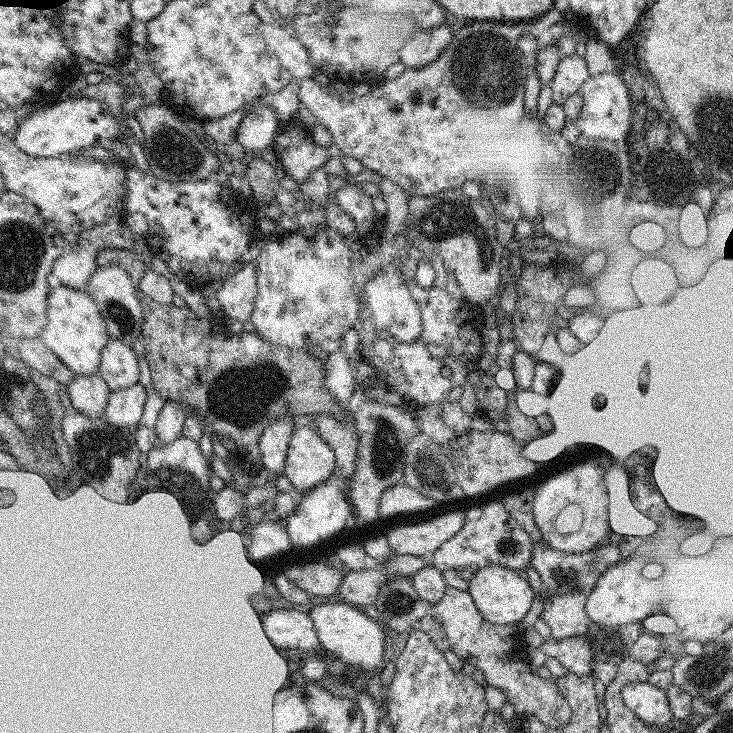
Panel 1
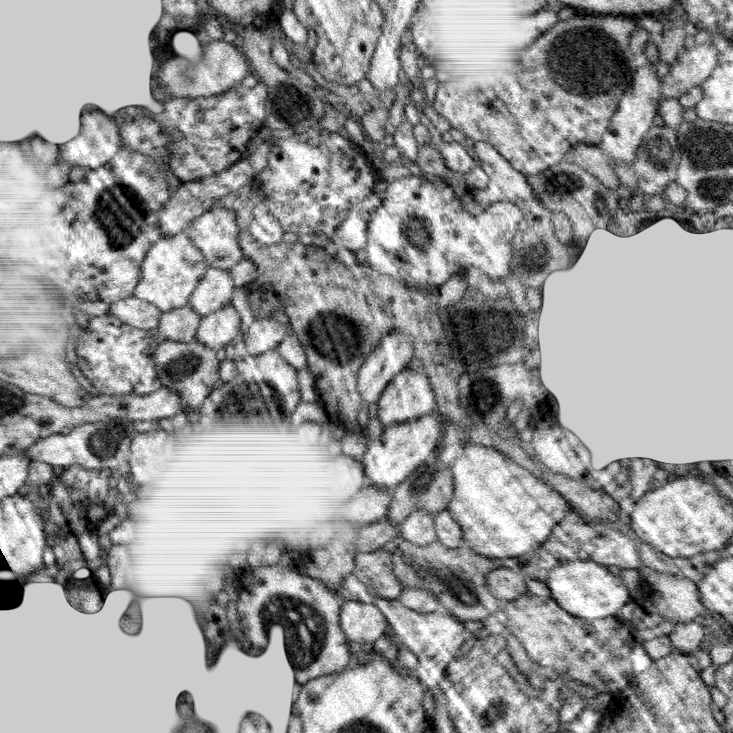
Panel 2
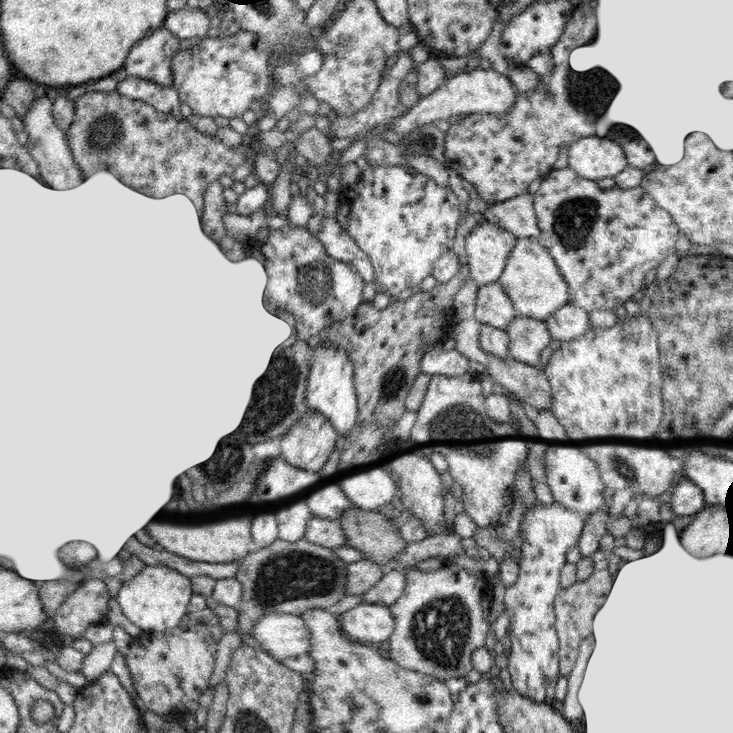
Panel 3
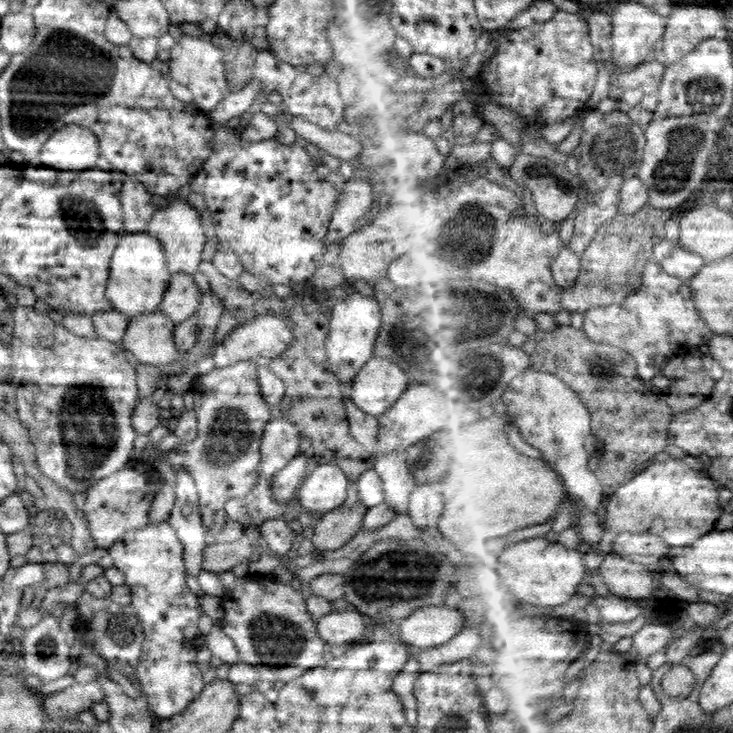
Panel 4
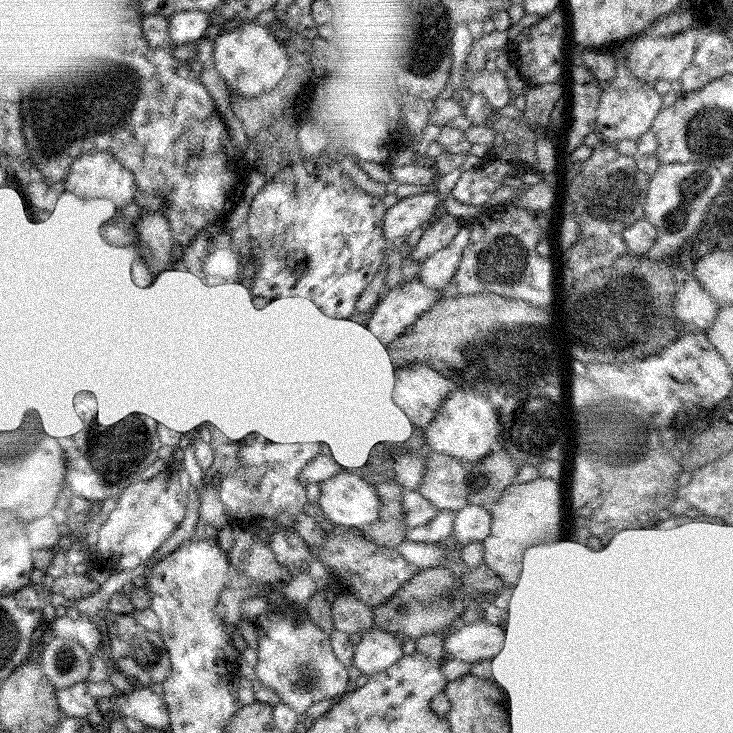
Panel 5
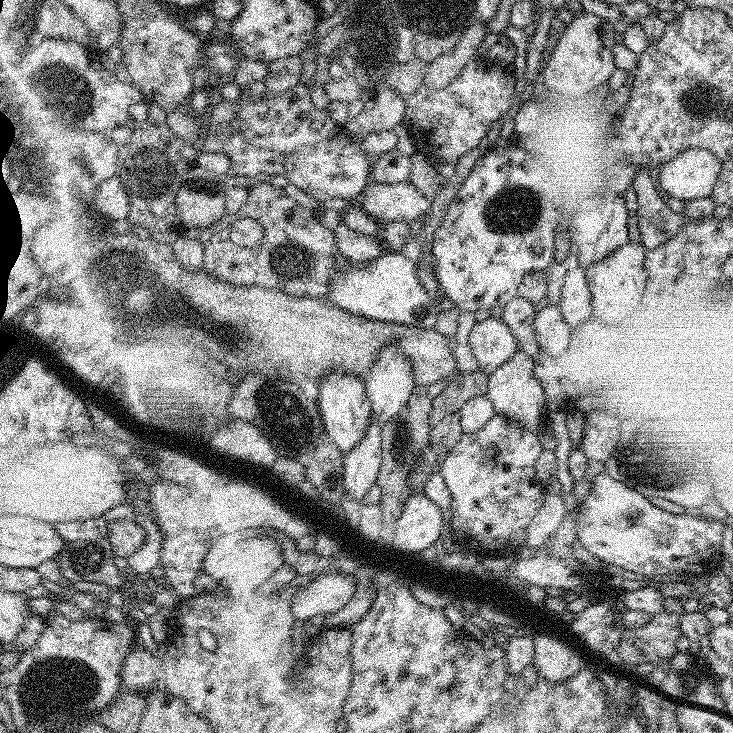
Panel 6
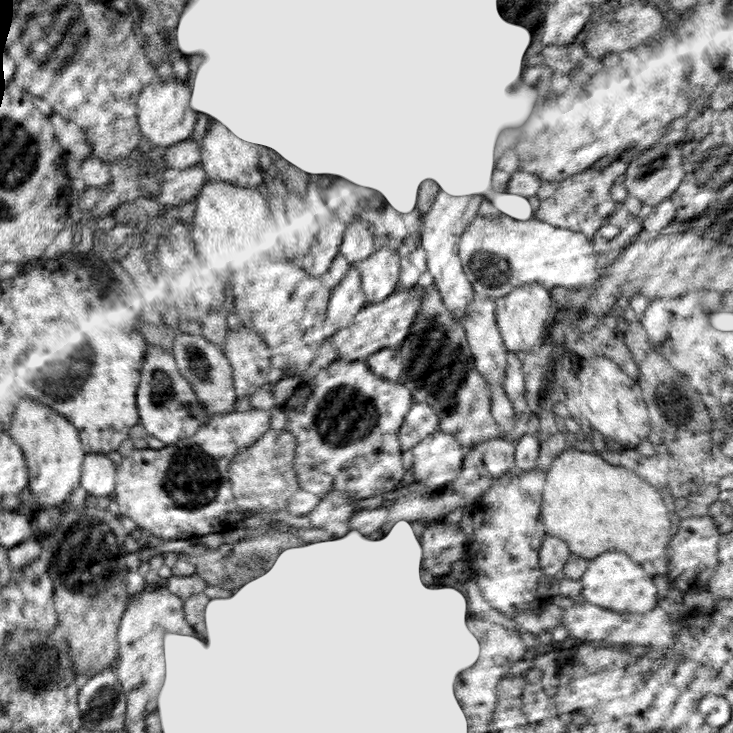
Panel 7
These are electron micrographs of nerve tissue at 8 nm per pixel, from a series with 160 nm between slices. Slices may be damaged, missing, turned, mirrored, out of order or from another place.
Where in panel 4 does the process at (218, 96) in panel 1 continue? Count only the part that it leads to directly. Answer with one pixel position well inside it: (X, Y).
(298, 18)

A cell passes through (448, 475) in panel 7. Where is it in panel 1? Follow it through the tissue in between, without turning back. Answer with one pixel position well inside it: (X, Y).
(271, 544)

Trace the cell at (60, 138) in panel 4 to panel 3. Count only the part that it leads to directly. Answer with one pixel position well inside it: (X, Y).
(595, 157)

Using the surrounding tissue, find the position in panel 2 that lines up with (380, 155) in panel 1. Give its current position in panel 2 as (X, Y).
(470, 130)

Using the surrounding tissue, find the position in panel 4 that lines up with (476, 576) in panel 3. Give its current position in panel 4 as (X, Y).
(226, 595)

